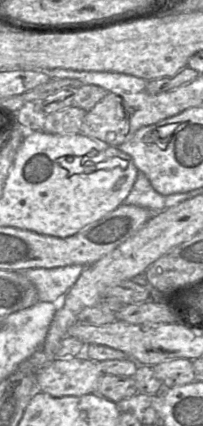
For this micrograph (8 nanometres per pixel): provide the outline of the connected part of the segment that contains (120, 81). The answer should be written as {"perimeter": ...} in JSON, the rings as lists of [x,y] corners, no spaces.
{"perimeter":[[[62,68],[43,70],[51,79],[79,80],[83,85],[95,85],[108,93],[139,93],[145,91],[147,81],[115,72],[74,71]]]}

